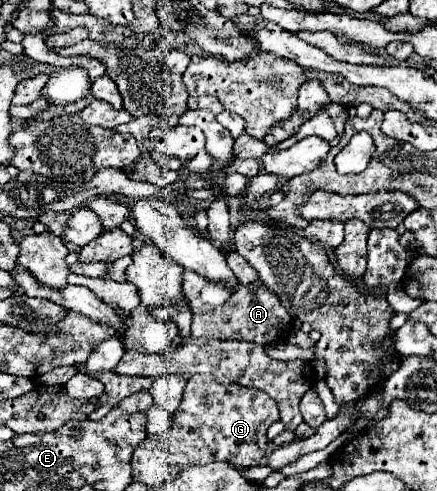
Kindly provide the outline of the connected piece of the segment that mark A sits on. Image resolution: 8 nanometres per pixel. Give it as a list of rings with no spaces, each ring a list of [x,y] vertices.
[[[184,270],[182,292],[194,314],[194,320],[192,320],[194,338],[246,340],[246,342],[266,346],[276,340],[288,338],[288,334],[294,328],[294,320],[288,314],[288,310],[282,306],[278,296],[272,294],[262,282],[260,286],[236,284],[236,292],[234,292],[234,290],[228,290],[224,284],[206,282],[206,278],[192,274],[192,270]]]

